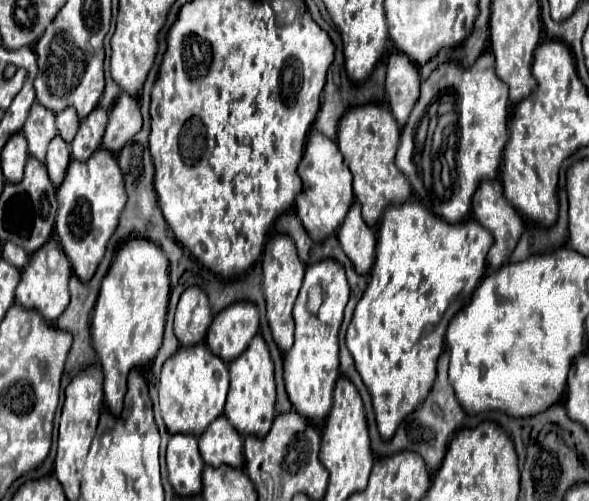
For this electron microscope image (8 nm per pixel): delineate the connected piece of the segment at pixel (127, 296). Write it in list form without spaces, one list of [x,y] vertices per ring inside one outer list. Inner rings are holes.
[[[141,238],[121,244],[101,282],[91,322],[93,346],[105,374],[105,406],[109,412],[123,408],[129,370],[149,364],[161,346],[169,290],[169,264],[157,244]]]

